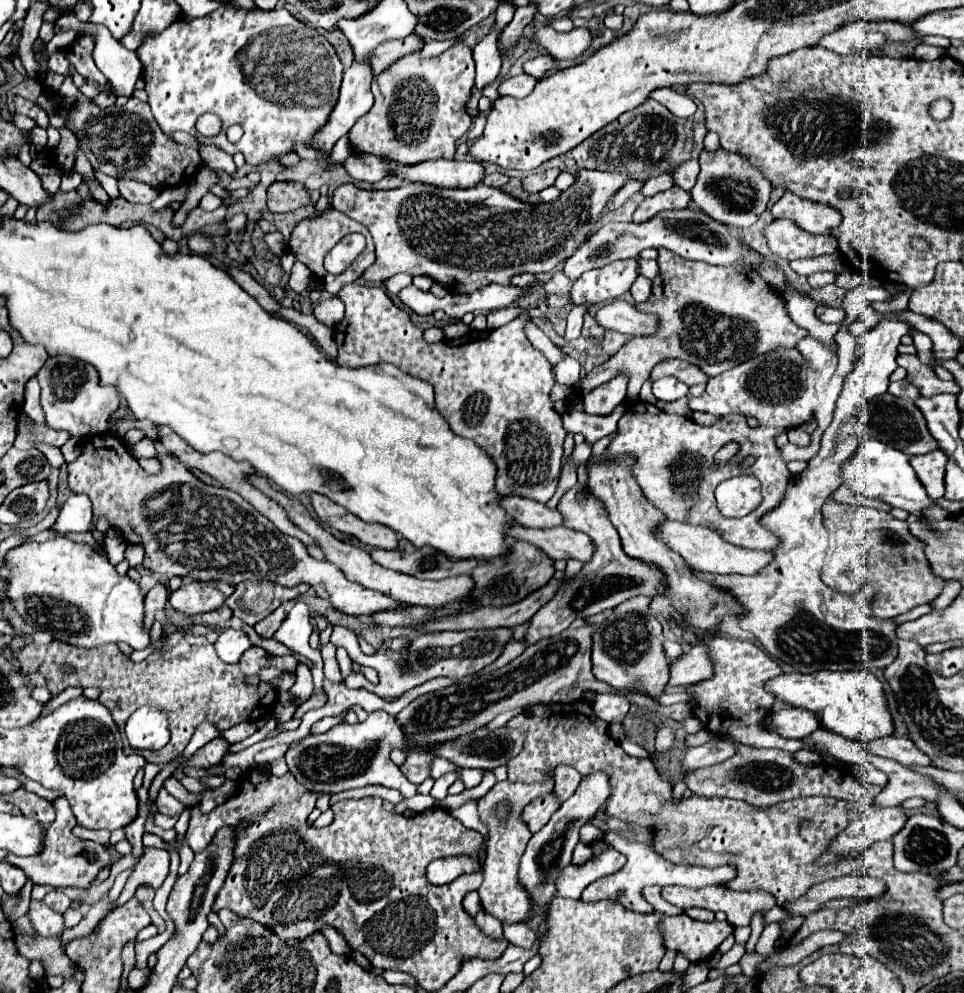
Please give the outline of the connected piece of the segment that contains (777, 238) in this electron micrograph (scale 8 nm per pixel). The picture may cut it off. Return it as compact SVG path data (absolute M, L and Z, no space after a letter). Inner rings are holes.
M775 219L765 229L765 237L769 241L769 249L787 261L837 252L837 242L831 236L811 235L799 229L791 219Z

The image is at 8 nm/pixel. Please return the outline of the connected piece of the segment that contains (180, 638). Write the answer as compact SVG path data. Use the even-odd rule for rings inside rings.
M173 633L165 637L163 647L153 651L145 661L133 663L125 657L117 645L103 645L93 649L75 647L69 643L61 643L53 639L47 645L31 643L21 651L15 651L15 657L21 665L21 673L41 673L47 679L47 689L57 695L69 685L79 687L99 687L101 689L101 703L109 707L113 719L123 736L123 727L129 715L141 705L161 707L169 715L171 727L171 741L161 749L161 759L155 763L169 763L173 761L189 743L193 729L203 721L209 719L217 729L229 729L243 721L257 721L267 715L267 711L275 705L275 689L269 683L259 683L257 687L249 687L245 683L247 675L257 675L263 667L277 667L285 671L295 669L295 657L275 657L265 659L269 655L261 647L249 649L237 665L227 665L217 657L215 647L207 641L207 637L195 637L191 633ZM63 663L69 663L73 673L61 673Z

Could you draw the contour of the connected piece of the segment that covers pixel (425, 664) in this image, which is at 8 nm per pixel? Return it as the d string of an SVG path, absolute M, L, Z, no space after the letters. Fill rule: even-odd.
M335 627L329 641L335 647L347 649L351 661L355 661L359 665L365 665L365 667L371 667L371 669L375 669L379 673L381 683L373 689L375 695L379 695L379 697L385 697L385 695L397 697L397 695L403 695L405 691L417 687L417 685L423 685L429 679L435 679L435 677L449 677L453 681L459 681L459 679L463 679L467 675L475 675L477 671L481 671L483 667L487 667L489 663L493 663L501 655L503 647L511 639L511 633L513 631L505 629L505 627L503 629L493 629L493 631L425 633L425 635L419 635L419 637L409 641L407 657L401 657L397 651L391 651L389 647L379 647L375 655L365 655L359 649L357 639L353 637L353 631L349 631L345 627Z

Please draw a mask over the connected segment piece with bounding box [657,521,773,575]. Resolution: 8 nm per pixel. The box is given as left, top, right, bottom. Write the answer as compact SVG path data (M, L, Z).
M665 521L663 525L657 527L657 535L677 553L685 557L685 561L705 573L721 573L721 575L755 575L763 567L767 567L773 561L773 553L769 551L755 551L755 549L745 549L733 543L727 543L717 531L709 527L699 527L699 525L689 525L689 523L679 523L679 521Z

